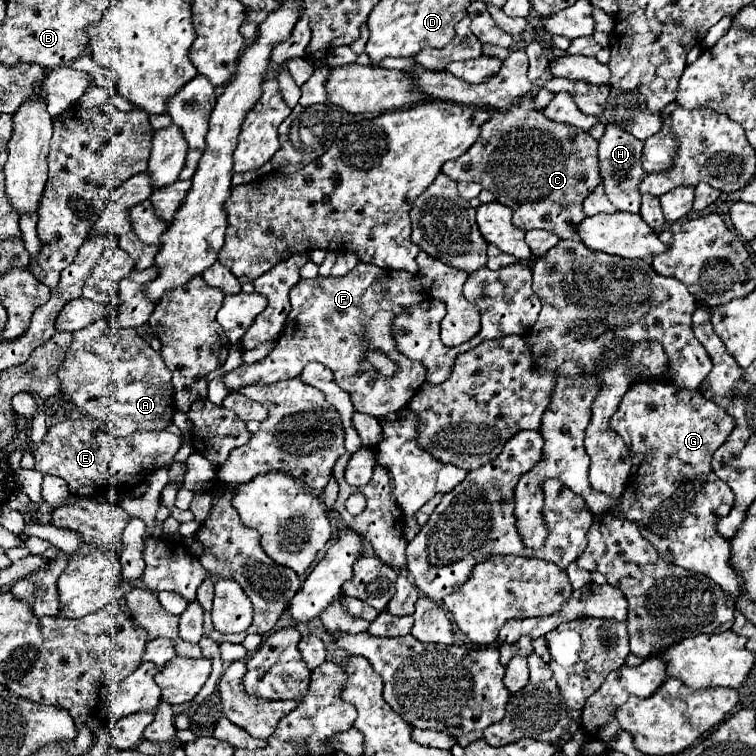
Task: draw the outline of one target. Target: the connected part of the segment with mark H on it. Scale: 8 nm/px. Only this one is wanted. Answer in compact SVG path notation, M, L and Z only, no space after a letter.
M607 123L605 133L599 139L599 167L601 167L605 195L619 211L639 213L641 193L637 193L637 185L645 175L645 171L641 169L641 149L643 149L643 143L615 123Z

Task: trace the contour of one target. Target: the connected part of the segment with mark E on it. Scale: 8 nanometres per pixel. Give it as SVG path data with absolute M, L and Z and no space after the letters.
M77 419L53 425L33 451L33 457L35 469L43 475L65 479L71 495L99 499L111 493L131 493L131 489L147 481L149 473L170 464L180 446L181 438L169 431L141 431L129 437L115 437L99 419Z

